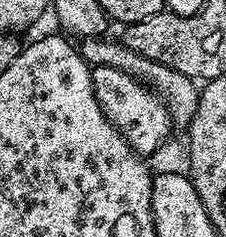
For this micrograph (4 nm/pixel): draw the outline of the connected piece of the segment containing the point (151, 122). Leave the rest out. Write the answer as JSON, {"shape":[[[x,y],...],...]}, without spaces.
{"shape":[[[94,67],[94,96],[108,121],[128,141],[137,155],[150,157],[153,151],[162,147],[162,142],[172,132],[170,114],[166,104],[142,80],[121,72],[118,68]]]}

